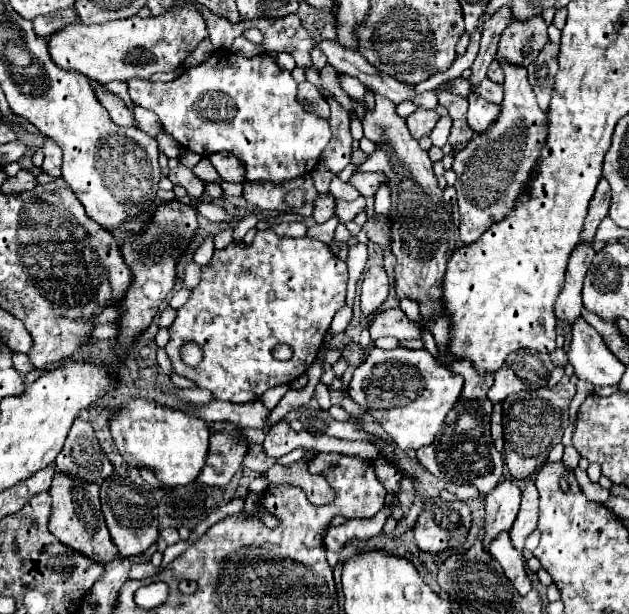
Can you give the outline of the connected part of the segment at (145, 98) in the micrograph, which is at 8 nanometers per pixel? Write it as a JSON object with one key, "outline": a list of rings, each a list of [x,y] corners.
{"outline":[[[218,50],[206,62],[188,68],[172,82],[130,78],[128,94],[132,102],[156,112],[162,128],[172,134],[184,148],[202,156],[210,156],[222,150],[238,156],[246,168],[248,182],[272,182],[282,186],[284,182],[310,174],[316,168],[322,150],[330,142],[328,122],[296,104],[296,80],[288,70],[280,70],[270,56],[244,58],[234,52]]]}

